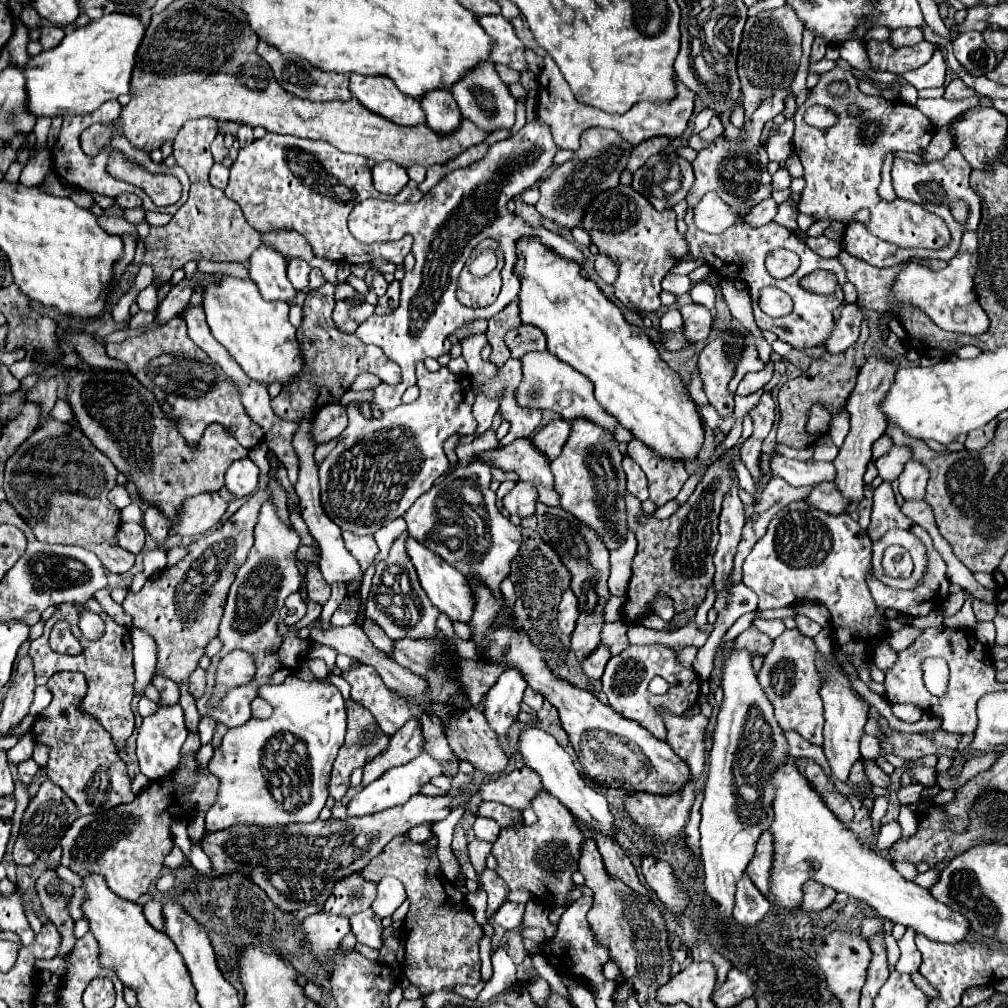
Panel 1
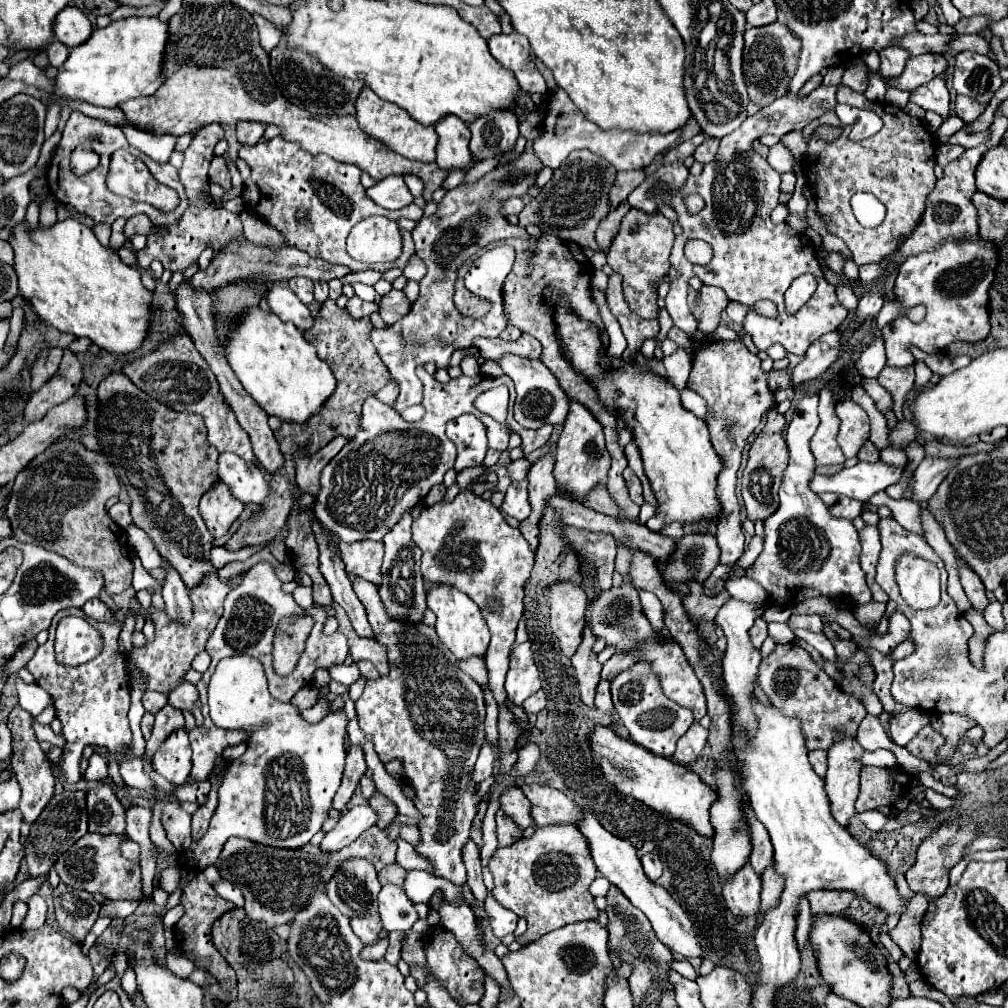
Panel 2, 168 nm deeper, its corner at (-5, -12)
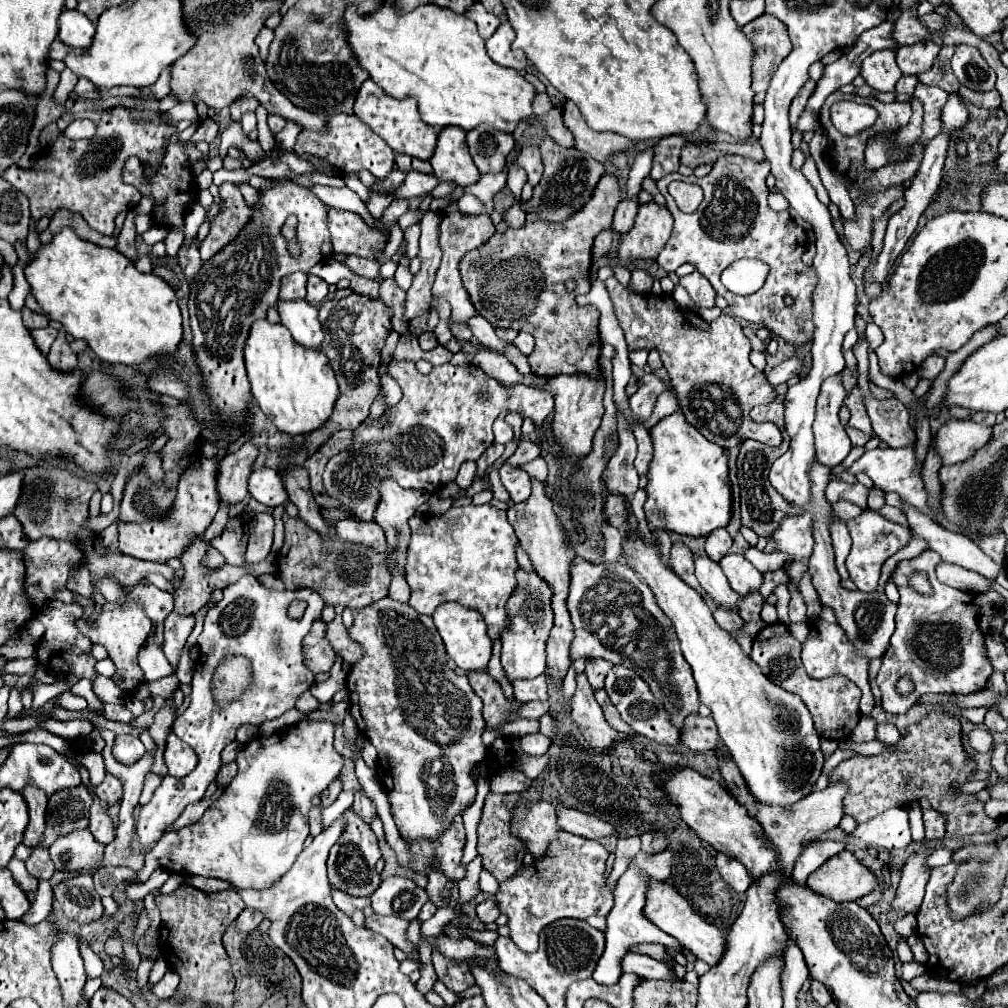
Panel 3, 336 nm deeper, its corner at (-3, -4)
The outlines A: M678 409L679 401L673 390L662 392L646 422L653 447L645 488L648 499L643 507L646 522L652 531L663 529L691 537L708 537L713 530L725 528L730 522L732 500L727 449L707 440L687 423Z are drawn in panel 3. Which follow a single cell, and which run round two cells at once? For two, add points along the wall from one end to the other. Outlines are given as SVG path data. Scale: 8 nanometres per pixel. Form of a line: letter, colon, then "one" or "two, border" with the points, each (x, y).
A: two, border (677, 411), (665, 415), (649, 429)

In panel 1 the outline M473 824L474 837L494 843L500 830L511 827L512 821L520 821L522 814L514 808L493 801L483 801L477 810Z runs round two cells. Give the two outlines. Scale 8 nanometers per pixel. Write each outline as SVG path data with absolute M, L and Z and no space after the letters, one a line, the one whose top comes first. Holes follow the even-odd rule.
M483 801L483 804L477 810L476 816L492 818L502 828L511 827L512 821L520 821L522 819L520 811L515 811L514 808L493 801Z
M477 817L473 824L474 837L494 843L499 836L502 826L499 826L495 820L487 817Z

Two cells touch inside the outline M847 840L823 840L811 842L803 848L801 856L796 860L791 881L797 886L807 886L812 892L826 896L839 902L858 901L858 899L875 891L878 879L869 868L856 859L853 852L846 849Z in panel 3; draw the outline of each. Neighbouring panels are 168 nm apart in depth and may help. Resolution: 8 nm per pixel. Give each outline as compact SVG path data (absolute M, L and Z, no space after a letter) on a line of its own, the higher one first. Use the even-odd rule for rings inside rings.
M823 840L811 842L803 848L801 856L796 860L794 870L791 875L791 881L797 886L804 886L808 876L814 870L822 867L829 858L832 858L846 849L847 840Z
M845 849L814 870L808 876L805 886L839 903L858 901L875 891L878 879L856 859L853 852Z

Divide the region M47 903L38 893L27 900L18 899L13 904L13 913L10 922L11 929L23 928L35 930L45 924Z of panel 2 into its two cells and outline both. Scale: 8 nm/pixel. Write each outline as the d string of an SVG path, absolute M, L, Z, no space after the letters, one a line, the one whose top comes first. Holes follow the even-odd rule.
M38 893L30 896L27 900L28 913L22 921L21 928L26 930L35 930L41 928L45 924L47 903Z
M18 899L13 904L13 913L10 922L11 929L21 928L22 921L26 913L28 913L27 901L25 899Z

